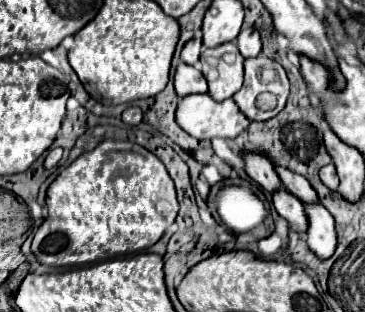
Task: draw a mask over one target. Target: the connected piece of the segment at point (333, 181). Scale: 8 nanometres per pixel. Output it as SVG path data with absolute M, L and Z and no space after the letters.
M328 164L328 166L320 168L320 180L322 180L330 190L336 190L336 188L338 188L338 176L336 176L334 164Z

